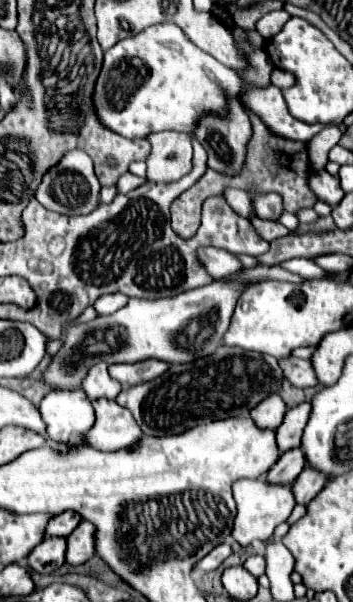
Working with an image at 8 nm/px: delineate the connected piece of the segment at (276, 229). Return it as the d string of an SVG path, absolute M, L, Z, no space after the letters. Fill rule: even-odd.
M254 216L251 218L251 222L259 236L263 240L267 240L267 242L271 242L271 240L275 240L275 238L281 238L281 236L287 236L287 234L289 234L289 230L278 221L263 220Z

